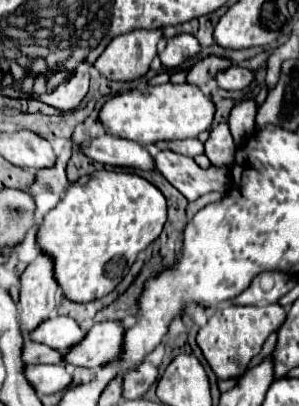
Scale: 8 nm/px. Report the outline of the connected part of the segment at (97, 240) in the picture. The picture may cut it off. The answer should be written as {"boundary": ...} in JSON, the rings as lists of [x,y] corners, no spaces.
{"boundary":[[[98,170],[70,184],[66,196],[56,204],[56,208],[52,208],[44,216],[36,240],[38,248],[54,260],[54,278],[62,288],[64,296],[72,302],[82,304],[110,294],[128,274],[136,256],[142,250],[146,250],[152,240],[160,236],[164,222],[166,222],[166,198],[156,186],[152,186],[148,180],[136,174]]]}

